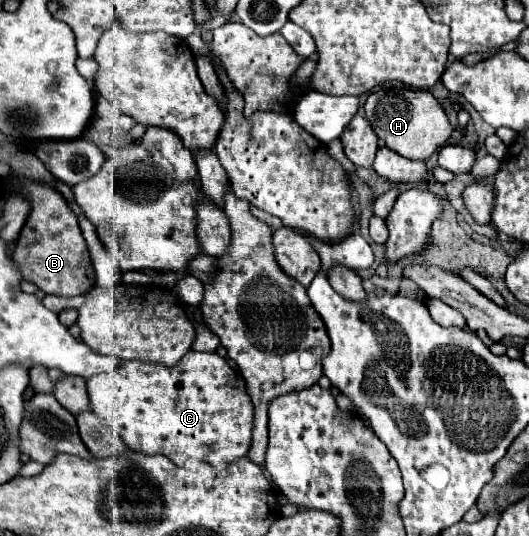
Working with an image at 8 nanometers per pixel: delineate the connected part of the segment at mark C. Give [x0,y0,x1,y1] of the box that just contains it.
[86,351,254,469]

